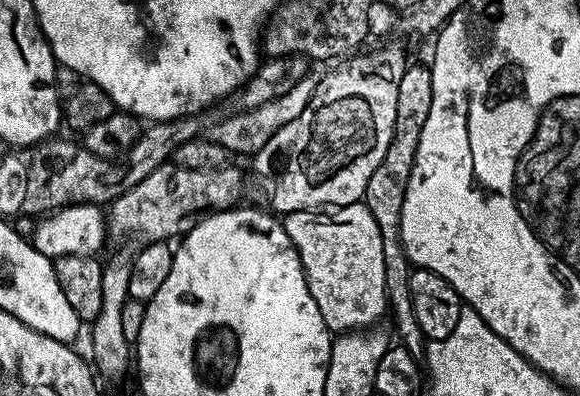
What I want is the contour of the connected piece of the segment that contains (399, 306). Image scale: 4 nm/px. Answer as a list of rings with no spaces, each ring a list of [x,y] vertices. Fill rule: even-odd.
[[[413,65],[406,66],[403,77],[399,81],[399,97],[397,98],[397,104],[395,105],[395,129],[391,133],[391,145],[387,145],[387,153],[383,153],[383,161],[379,161],[378,167],[375,169],[375,173],[371,173],[371,181],[367,181],[367,189],[365,190],[365,198],[363,200],[365,207],[371,209],[371,217],[375,217],[375,225],[379,225],[379,233],[383,237],[383,261],[385,262],[385,293],[387,296],[387,307],[391,312],[391,319],[393,315],[393,323],[397,326],[397,335],[399,338],[400,346],[408,349],[408,351],[415,357],[421,357],[425,354],[425,344],[427,342],[425,335],[419,329],[419,321],[415,317],[413,312],[413,302],[409,296],[409,276],[411,274],[411,264],[409,258],[405,256],[405,250],[401,244],[401,210],[403,209],[403,197],[407,193],[407,181],[411,177],[411,165],[415,165],[415,149],[419,149],[419,137],[423,133],[423,125],[427,122],[427,113],[431,113],[431,73],[429,67],[423,65],[423,67],[413,67]]]

